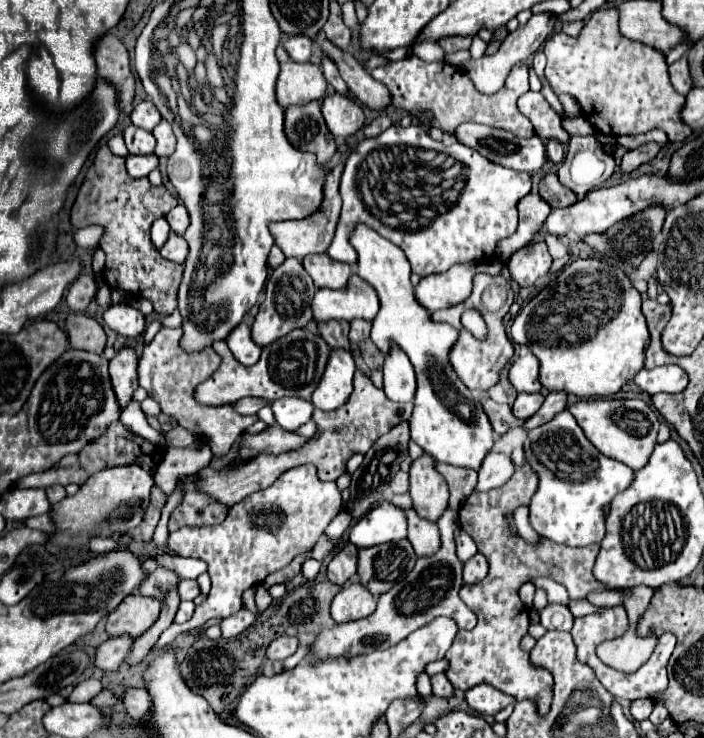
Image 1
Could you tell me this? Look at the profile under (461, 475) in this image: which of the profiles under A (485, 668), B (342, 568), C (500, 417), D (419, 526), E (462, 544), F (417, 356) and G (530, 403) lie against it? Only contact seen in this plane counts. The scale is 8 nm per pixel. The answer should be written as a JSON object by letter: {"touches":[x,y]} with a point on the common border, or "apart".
{"A":{"touches":[465,499]},"B":"apart","C":"apart","D":"apart","E":"apart","F":{"touches":[457,465]},"G":"apart"}

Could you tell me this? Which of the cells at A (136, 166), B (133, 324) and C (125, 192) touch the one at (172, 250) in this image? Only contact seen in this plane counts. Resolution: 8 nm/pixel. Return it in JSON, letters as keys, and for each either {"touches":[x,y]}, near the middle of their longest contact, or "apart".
{"A":"apart","B":"apart","C":{"touches":[167,259]}}

